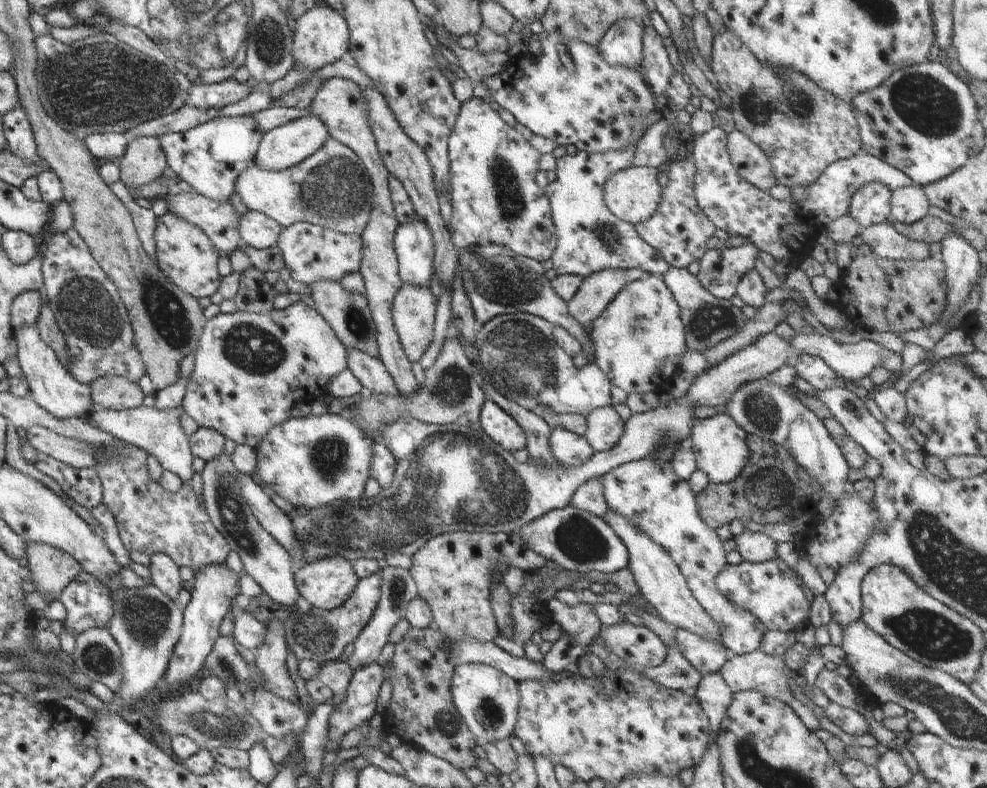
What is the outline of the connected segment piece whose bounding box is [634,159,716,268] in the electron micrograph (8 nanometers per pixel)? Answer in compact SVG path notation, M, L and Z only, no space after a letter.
M692 159L671 160L663 167L668 175L668 184L662 188L662 197L654 216L634 224L636 233L662 254L665 262L673 268L687 268L700 261L707 252L706 242L714 237L716 227L698 206L693 190L696 168Z

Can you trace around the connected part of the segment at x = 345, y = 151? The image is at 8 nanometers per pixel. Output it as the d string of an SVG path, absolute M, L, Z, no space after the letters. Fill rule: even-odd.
M332 137L310 158L288 170L274 172L251 165L236 178L234 188L249 211L262 212L282 227L304 222L360 237L370 222L373 185L368 170L347 145Z

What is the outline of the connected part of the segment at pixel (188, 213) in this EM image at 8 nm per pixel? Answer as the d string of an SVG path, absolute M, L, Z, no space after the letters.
M182 191L176 196L166 199L166 208L170 214L176 214L176 218L182 218L182 220L190 222L192 226L198 226L198 230L202 230L206 234L206 238L210 238L213 246L216 246L221 252L226 252L226 254L234 253L243 245L238 234L238 222L242 214L236 212L236 208L230 204L229 200L214 202L210 198L204 198L198 192Z

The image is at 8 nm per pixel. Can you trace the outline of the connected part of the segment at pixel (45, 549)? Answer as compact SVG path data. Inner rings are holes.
M27 542L25 552L25 565L32 572L35 592L44 596L54 596L58 599L63 589L82 574L82 566L76 558L48 544Z

